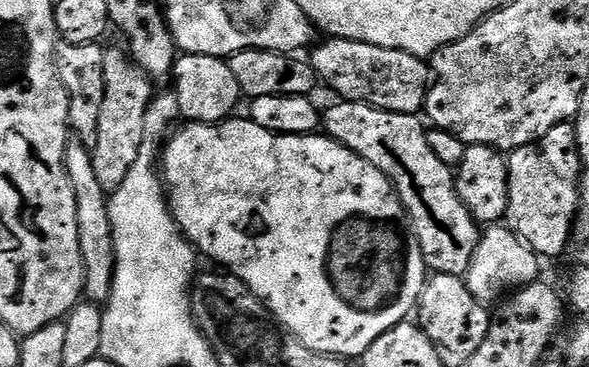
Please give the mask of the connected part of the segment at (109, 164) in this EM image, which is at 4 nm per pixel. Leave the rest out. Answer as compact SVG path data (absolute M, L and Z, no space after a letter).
M119 46L109 47L104 56L104 104L100 107L96 148L90 151L96 180L107 196L114 194L116 188L124 184L124 179L128 177L128 172L132 172L132 166L140 156L146 113L156 93L155 83L150 75L142 71L129 53Z

